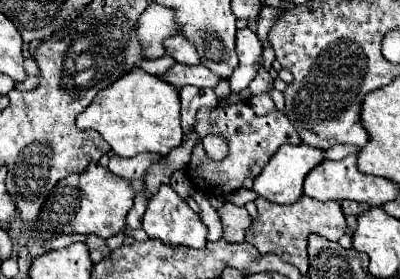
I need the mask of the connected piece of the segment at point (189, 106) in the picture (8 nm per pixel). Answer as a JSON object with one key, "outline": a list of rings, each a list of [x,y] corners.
{"outline":[[[186,85],[180,89],[180,101],[182,101],[182,129],[184,129],[184,133],[194,127],[198,107],[216,107],[218,105],[218,97],[216,97],[214,89],[200,89],[194,85]]]}

